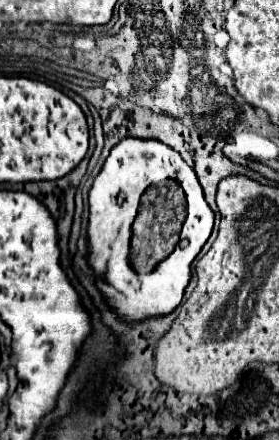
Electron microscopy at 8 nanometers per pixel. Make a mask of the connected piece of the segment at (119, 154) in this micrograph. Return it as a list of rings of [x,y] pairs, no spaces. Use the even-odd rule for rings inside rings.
[[[133,139],[119,141],[99,175],[93,179],[89,189],[89,223],[87,223],[87,263],[95,275],[95,285],[101,291],[109,309],[127,325],[135,325],[153,317],[163,317],[175,311],[183,299],[183,293],[191,281],[191,263],[203,249],[205,241],[213,231],[215,213],[203,197],[203,189],[195,171],[183,161],[183,157],[155,139]],[[159,179],[175,179],[183,183],[187,191],[189,213],[183,223],[181,239],[187,239],[187,247],[175,247],[175,251],[155,267],[155,271],[131,271],[127,263],[131,243],[131,219],[139,207],[139,195]]]

